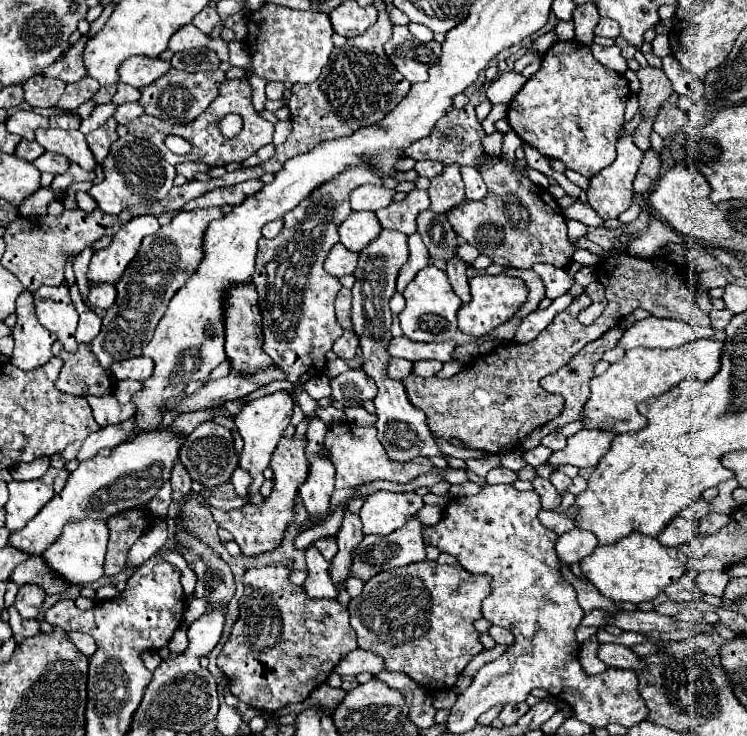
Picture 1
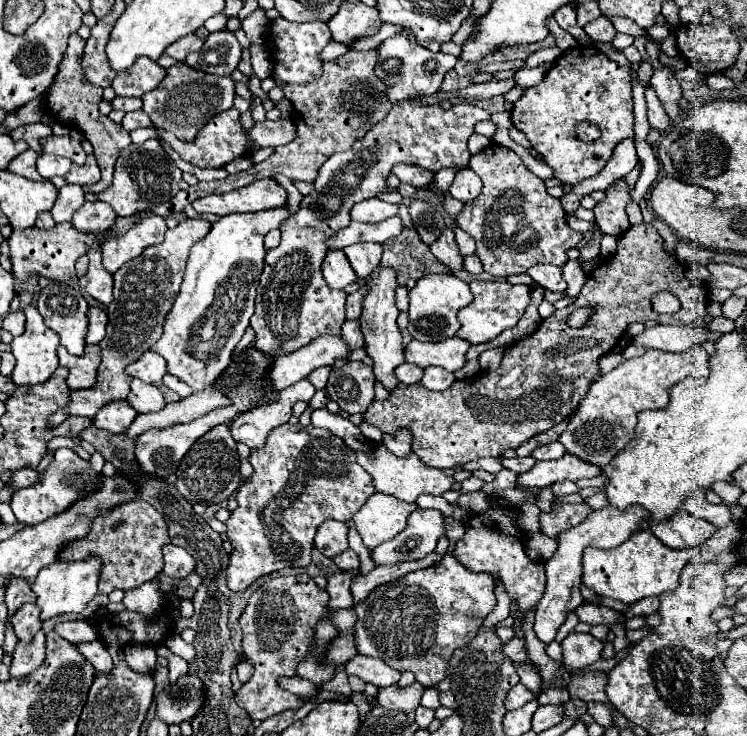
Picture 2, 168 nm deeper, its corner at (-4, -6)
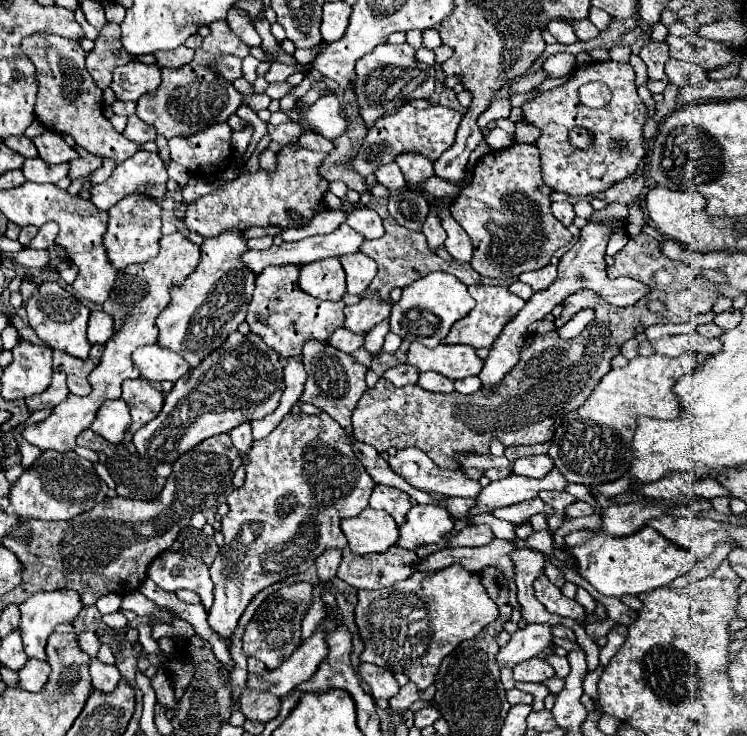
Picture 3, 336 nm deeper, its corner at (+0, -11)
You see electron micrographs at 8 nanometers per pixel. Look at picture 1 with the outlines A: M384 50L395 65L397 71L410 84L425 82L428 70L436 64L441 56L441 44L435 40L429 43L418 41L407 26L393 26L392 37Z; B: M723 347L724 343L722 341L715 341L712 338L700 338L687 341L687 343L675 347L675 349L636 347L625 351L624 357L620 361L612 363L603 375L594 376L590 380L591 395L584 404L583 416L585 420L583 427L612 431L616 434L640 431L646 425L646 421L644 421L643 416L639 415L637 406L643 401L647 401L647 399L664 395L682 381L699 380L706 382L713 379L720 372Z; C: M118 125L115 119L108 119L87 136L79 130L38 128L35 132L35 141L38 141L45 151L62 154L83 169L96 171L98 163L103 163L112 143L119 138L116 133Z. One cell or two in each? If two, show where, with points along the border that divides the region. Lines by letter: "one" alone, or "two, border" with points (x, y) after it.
A: one
B: one
C: two, border (86, 136), (87, 146), (98, 162)

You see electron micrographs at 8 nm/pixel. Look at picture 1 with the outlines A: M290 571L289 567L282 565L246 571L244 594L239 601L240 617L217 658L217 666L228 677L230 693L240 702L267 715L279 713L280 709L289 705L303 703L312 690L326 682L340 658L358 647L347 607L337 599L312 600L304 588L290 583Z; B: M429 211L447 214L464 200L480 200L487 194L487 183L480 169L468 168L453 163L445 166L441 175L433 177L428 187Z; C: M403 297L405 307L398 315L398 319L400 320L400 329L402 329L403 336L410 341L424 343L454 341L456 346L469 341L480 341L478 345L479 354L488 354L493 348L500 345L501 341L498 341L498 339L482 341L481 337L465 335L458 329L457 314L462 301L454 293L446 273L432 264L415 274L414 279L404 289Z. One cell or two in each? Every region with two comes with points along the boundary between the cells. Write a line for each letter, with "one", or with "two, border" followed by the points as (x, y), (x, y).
A: one
B: two, border (461, 166), (459, 170), (463, 180), (466, 199)
C: one

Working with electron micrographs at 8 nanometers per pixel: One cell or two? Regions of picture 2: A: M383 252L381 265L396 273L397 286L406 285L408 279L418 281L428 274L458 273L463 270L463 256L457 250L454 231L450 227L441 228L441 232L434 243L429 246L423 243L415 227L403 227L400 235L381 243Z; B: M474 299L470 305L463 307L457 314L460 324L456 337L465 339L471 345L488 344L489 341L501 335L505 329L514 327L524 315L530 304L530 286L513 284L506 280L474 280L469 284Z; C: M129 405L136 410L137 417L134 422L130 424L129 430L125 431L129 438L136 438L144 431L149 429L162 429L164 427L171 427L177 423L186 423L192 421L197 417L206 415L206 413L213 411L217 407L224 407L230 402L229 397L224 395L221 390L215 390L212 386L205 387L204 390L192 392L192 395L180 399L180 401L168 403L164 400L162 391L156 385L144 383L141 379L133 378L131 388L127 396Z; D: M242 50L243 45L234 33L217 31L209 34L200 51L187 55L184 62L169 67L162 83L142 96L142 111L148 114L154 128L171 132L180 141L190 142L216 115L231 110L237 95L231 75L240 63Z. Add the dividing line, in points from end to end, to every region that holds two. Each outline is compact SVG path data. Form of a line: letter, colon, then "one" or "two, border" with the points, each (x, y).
A: two, border (429, 246), (429, 250), (451, 271)
B: one
C: two, border (167, 404), (157, 411), (137, 414)
D: two, border (183, 62), (203, 72), (230, 76)

